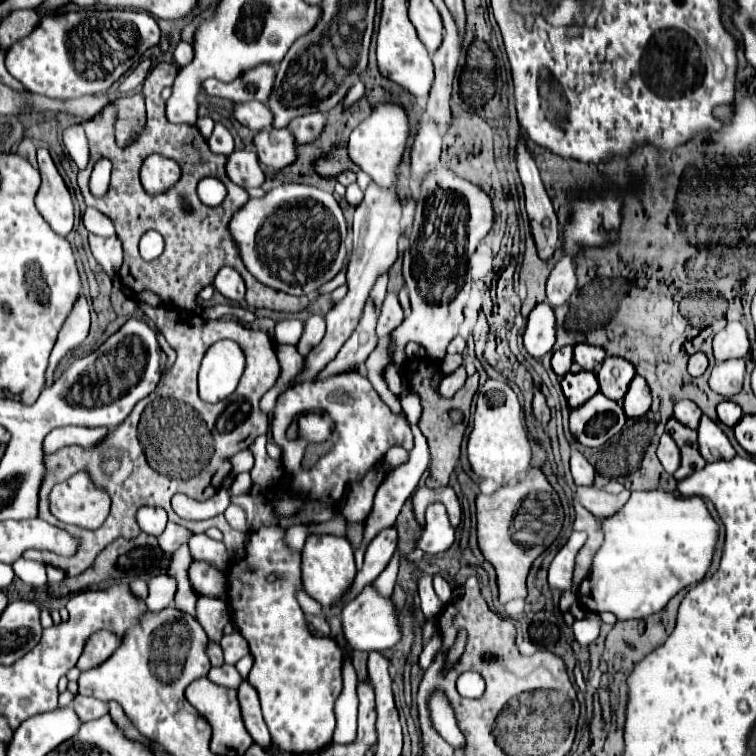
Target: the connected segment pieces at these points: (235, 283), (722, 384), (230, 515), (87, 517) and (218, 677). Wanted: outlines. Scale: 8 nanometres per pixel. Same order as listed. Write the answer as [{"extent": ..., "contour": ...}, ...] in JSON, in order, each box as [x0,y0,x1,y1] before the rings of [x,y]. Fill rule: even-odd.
[{"extent":[214,268,244,302],"contour":[[[222,268],[216,278],[214,278],[214,288],[228,300],[232,302],[242,302],[244,300],[244,280],[234,268]]]},{"extent":[710,358,744,398],"contour":[[[730,358],[714,366],[710,374],[710,388],[720,396],[728,398],[742,390],[742,380],[744,380],[744,360]]]},{"extent":[224,504,248,530],"contour":[[[230,504],[228,510],[224,512],[224,516],[226,516],[226,520],[228,520],[228,524],[232,528],[236,528],[236,530],[248,530],[248,526],[246,526],[246,512],[244,512],[242,506]]]},{"extent":[49,471,110,530],"contour":[[[80,471],[51,490],[49,508],[66,524],[94,530],[110,514],[110,496],[94,484],[87,471]]]},{"extent":[208,664,242,688],"contour":[[[230,664],[222,666],[222,668],[212,668],[210,674],[208,674],[208,680],[214,682],[214,684],[222,684],[222,686],[230,686],[230,688],[236,688],[242,680],[242,676],[238,674],[238,670]]]}]

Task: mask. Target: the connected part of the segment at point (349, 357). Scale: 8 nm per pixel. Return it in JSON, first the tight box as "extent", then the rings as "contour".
{"extent":[318,298,380,380],"contour":[[[368,298],[366,306],[364,306],[364,314],[362,314],[356,330],[346,340],[346,344],[342,346],[338,356],[318,374],[320,380],[330,376],[330,374],[338,374],[338,372],[344,372],[350,368],[358,368],[366,362],[368,354],[376,348],[376,342],[378,342],[378,336],[376,336],[378,314],[380,314],[378,306],[374,304],[372,298]]]}

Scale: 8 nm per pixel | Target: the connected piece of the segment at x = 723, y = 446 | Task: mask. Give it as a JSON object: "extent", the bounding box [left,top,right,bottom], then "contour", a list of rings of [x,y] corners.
{"extent":[698,416,736,462],"contour":[[[702,416],[702,420],[700,420],[698,444],[700,444],[700,454],[704,456],[706,462],[732,460],[736,456],[728,436],[708,416]]]}

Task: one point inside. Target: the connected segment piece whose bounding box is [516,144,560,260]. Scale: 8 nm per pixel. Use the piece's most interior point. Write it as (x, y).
(543, 220)

